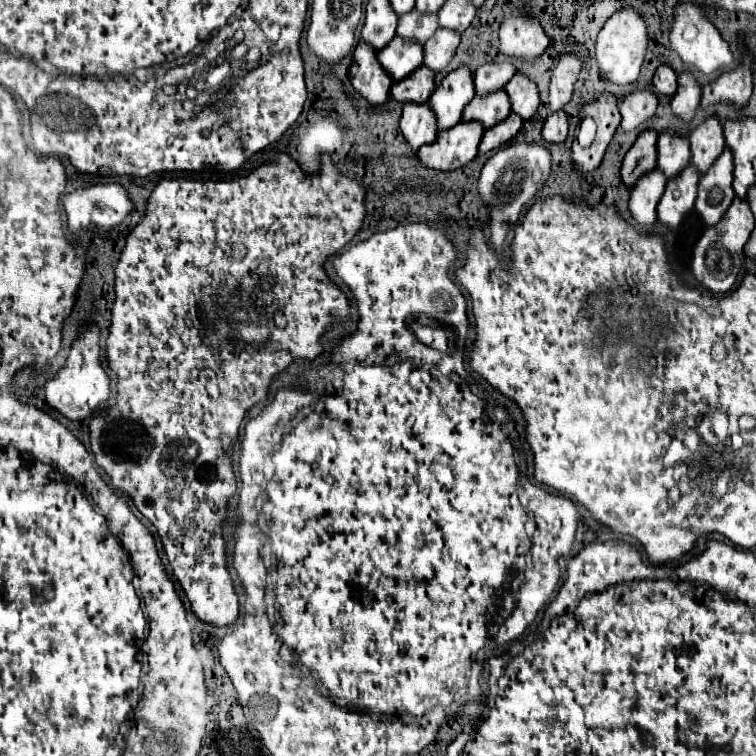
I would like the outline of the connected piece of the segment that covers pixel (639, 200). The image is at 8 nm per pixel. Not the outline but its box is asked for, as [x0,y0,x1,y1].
[628,169,666,227]

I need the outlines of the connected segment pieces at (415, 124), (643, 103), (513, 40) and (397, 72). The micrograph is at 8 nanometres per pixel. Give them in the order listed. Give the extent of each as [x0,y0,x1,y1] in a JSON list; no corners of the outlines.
[[400,103,438,151],[620,91,658,133],[500,11,548,63],[378,39,422,81]]

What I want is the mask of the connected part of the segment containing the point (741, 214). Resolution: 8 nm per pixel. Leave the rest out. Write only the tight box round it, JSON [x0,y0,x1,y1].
[692,199,754,295]

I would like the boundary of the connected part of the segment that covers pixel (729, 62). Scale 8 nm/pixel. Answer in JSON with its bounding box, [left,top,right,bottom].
[670,3,734,77]

